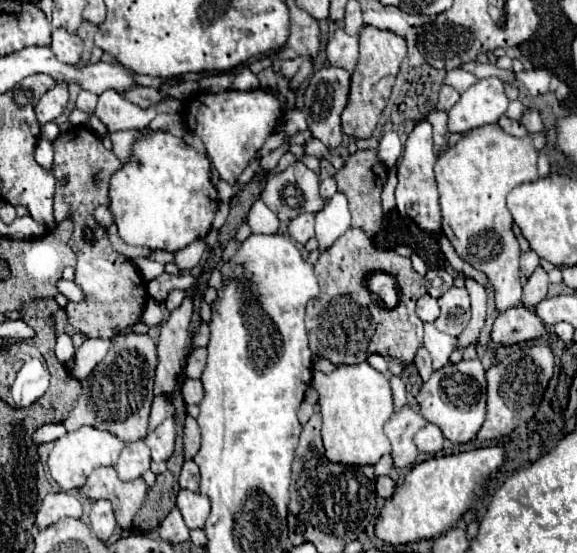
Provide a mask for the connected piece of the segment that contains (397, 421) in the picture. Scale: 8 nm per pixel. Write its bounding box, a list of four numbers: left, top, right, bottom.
[384,407,428,469]

